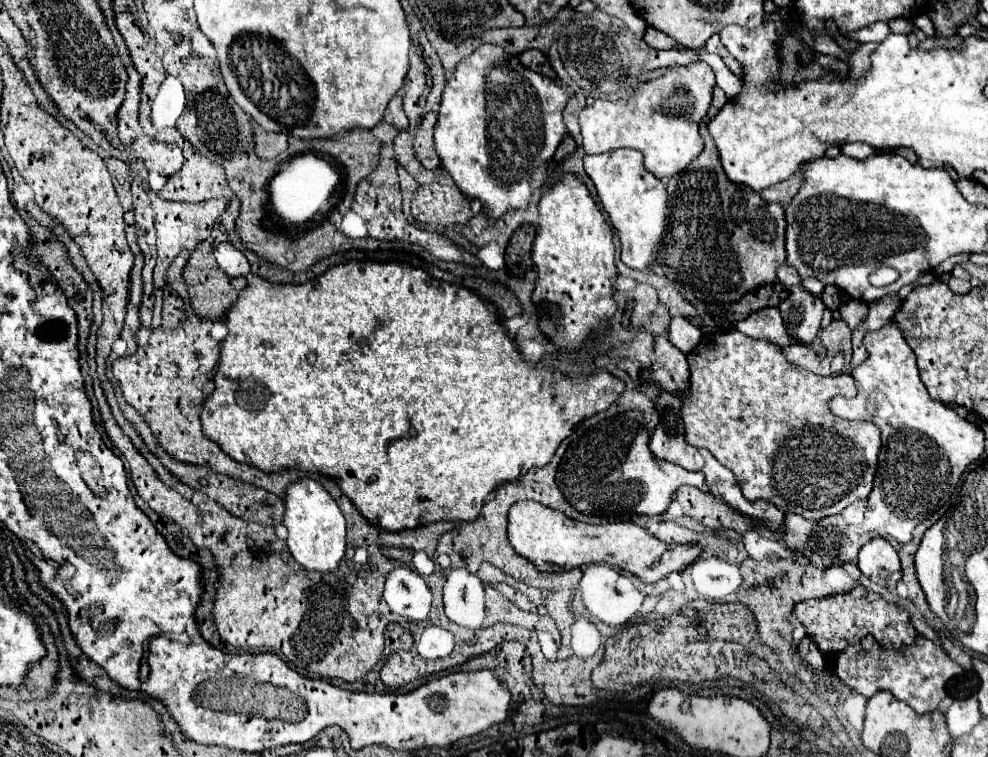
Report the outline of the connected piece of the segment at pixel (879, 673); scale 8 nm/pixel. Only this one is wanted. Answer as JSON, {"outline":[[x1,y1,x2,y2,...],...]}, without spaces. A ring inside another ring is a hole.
{"outline":[[867,635,861,643,847,647,845,653,837,655,835,673,843,685,851,691,869,699,877,691,891,691,895,699,907,703,917,715,937,711,939,703,945,699,945,685,963,669,949,659,949,655,937,647,933,641,919,637,915,647,907,647,905,653,899,651,881,651,871,635]]}

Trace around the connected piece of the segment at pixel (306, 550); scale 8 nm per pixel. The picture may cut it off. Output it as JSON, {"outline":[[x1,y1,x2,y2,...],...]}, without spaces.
{"outline":[[301,479,287,489,283,525,289,531,287,545,297,563,307,571,333,573,345,555,345,519,333,497,313,479]]}

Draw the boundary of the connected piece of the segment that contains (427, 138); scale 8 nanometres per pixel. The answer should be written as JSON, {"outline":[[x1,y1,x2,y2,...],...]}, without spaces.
{"outline":[[427,113,421,119,421,129,415,135,415,143,413,143,413,151,415,157,419,159,419,163,427,169,439,169,439,157,433,151,433,127,435,127,437,115,435,113]]}

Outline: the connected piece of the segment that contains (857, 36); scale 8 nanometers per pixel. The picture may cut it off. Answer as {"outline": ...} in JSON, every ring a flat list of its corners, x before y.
{"outline":[[877,21,865,29,859,29,851,35,851,39,855,41,861,41,861,43,867,43,867,41,873,41,873,43,881,43,887,35,889,35,889,25,885,21]]}

